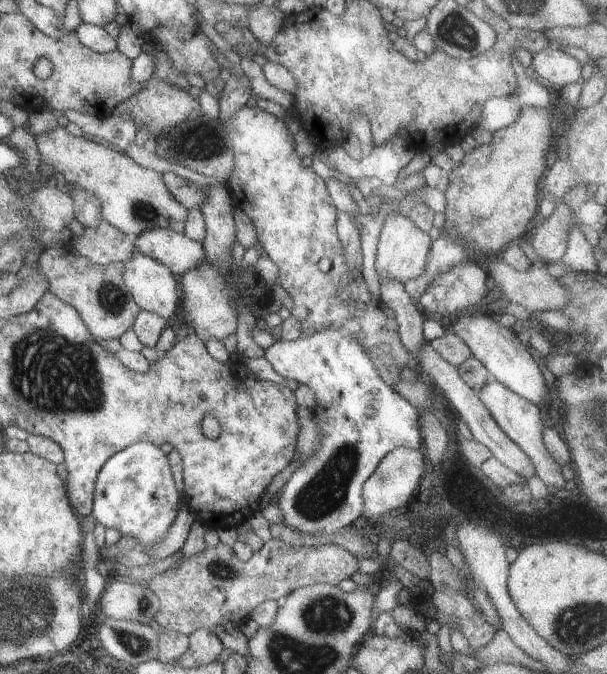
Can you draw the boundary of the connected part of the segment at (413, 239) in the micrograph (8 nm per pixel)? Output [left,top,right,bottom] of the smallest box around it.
[376,198,432,284]

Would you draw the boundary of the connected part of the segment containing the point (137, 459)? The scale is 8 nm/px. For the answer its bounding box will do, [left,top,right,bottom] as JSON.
[91,442,180,550]

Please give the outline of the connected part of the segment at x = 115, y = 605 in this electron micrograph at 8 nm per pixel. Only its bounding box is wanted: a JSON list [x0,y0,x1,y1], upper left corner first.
[95,576,160,625]

